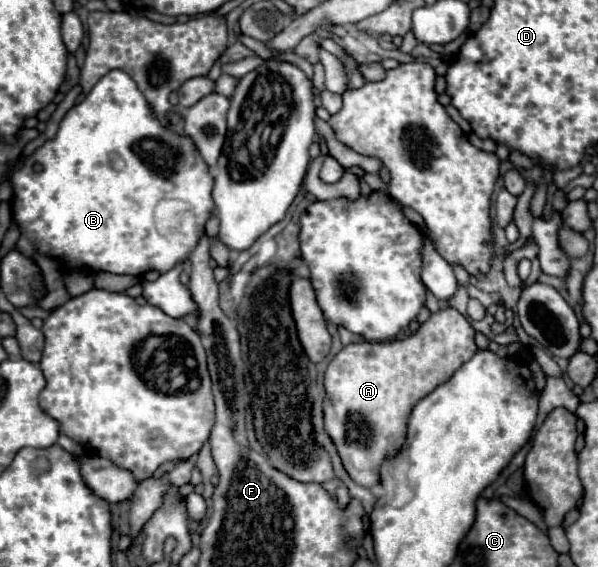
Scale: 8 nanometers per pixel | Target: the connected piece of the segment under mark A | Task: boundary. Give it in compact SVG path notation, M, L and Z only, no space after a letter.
M454 307L438 309L424 321L412 335L404 339L392 339L392 341L380 341L380 343L350 343L346 345L330 363L324 375L324 387L326 387L326 399L324 399L324 425L326 433L334 439L338 453L342 457L342 463L348 471L348 475L362 487L374 487L380 483L380 465L384 459L390 459L398 455L400 447L406 441L406 423L414 409L414 405L426 397L430 391L434 391L438 385L446 383L454 371L472 359L472 355L478 351L474 343L474 327L468 323L468 319L458 313Z

